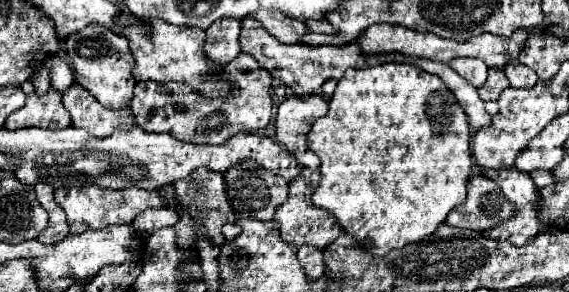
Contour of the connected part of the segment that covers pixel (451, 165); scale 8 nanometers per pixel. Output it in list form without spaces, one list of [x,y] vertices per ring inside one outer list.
[[[379,63],[379,65],[371,65],[367,69],[359,69],[355,71],[355,77],[347,79],[343,77],[337,83],[337,89],[329,101],[329,111],[327,115],[323,115],[321,119],[317,119],[309,131],[309,149],[315,151],[321,159],[321,183],[313,193],[313,203],[317,207],[323,207],[327,211],[331,211],[337,221],[341,223],[341,227],[357,237],[359,245],[367,247],[373,255],[385,255],[391,249],[401,249],[407,243],[415,243],[425,239],[427,235],[437,231],[437,225],[445,221],[447,213],[457,207],[461,201],[465,201],[467,189],[465,183],[471,175],[471,149],[469,149],[469,123],[467,123],[467,115],[461,109],[461,105],[457,103],[457,99],[453,97],[453,93],[449,91],[449,87],[437,77],[437,75],[429,75],[427,71],[419,69],[417,65],[409,65],[409,63]]]

